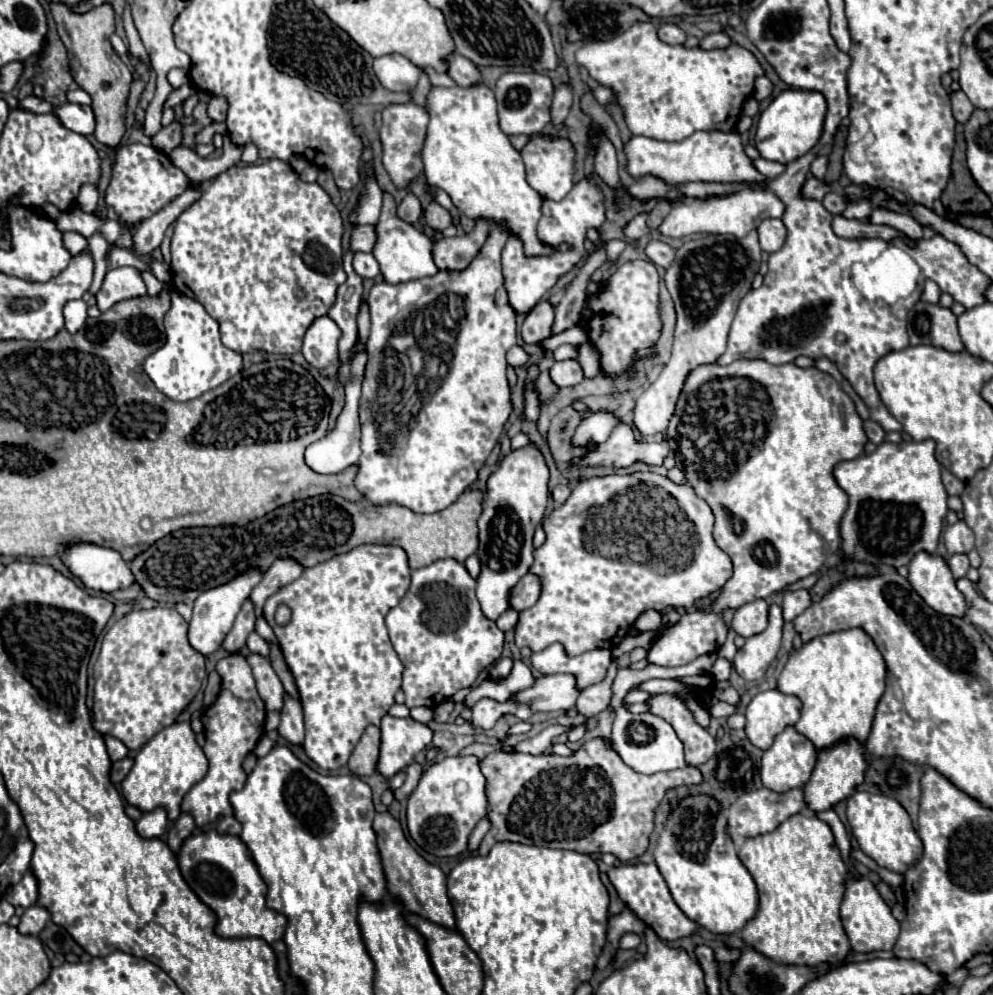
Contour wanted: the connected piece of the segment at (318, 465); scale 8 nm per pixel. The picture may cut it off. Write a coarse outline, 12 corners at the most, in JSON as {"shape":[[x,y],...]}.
{"shape":[[366,353],[354,357],[334,429],[306,449],[316,473],[358,463]]}

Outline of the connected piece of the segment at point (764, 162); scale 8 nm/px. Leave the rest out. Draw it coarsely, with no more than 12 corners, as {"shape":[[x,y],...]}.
{"shape":[[754,159],[752,165],[768,179],[784,171],[782,163]]}

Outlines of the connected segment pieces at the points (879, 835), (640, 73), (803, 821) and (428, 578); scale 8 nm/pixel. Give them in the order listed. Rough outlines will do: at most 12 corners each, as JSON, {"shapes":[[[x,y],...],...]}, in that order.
{"shapes":[[[856,791],[846,809],[860,849],[904,873],[922,855],[896,799]],[[634,23],[576,51],[634,135],[736,131],[764,75],[740,45]],[[828,823],[746,837],[740,931],[778,963],[840,963],[848,867]],[[456,559],[412,571],[386,615],[406,707],[436,707],[502,655]]]}

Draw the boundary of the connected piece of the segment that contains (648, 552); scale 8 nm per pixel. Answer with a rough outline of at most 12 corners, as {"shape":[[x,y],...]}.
{"shape":[[656,473],[580,481],[542,523],[516,645],[614,649],[732,575]]}

